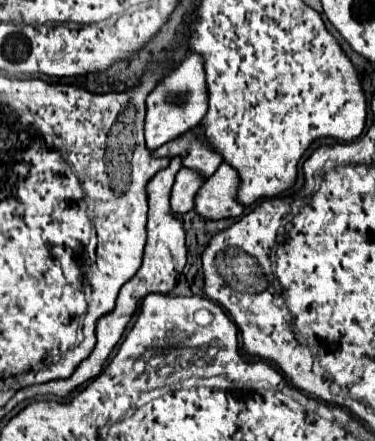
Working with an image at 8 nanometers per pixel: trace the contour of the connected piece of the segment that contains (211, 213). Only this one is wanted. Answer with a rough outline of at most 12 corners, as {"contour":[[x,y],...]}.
{"contour":[[222,163],[202,185],[194,209],[206,219],[238,217],[240,177]]}

